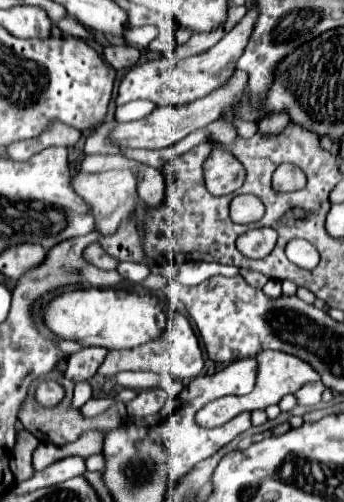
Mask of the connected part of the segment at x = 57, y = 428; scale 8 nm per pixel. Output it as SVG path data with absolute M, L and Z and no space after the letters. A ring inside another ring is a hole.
M65 362L59 364L59 366L51 372L51 380L59 382L59 384L63 386L63 390L65 390L65 396L63 396L63 400L61 400L59 406L53 406L53 408L41 406L41 404L35 400L35 386L37 386L37 382L31 384L31 388L29 388L29 396L27 396L25 404L23 404L23 410L19 412L19 420L21 420L21 424L23 424L25 430L29 430L39 442L67 444L67 442L75 442L75 440L79 440L79 438L81 438L85 432L89 432L89 430L109 432L111 428L119 426L121 420L125 422L125 418L127 418L125 404L113 404L105 414L99 414L92 418L83 418L83 416L79 414L79 410L71 410L71 408L69 408L69 402L71 402L71 396L73 396L73 384L67 382L67 378L63 376L63 366L65 366Z

